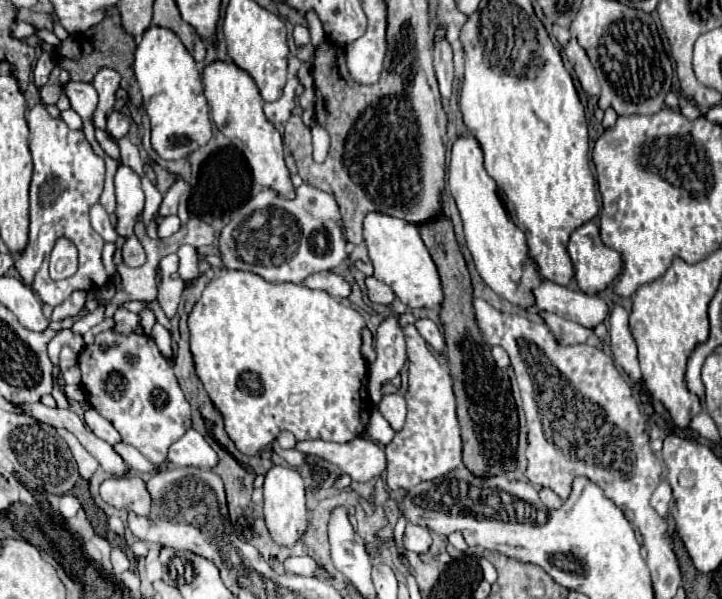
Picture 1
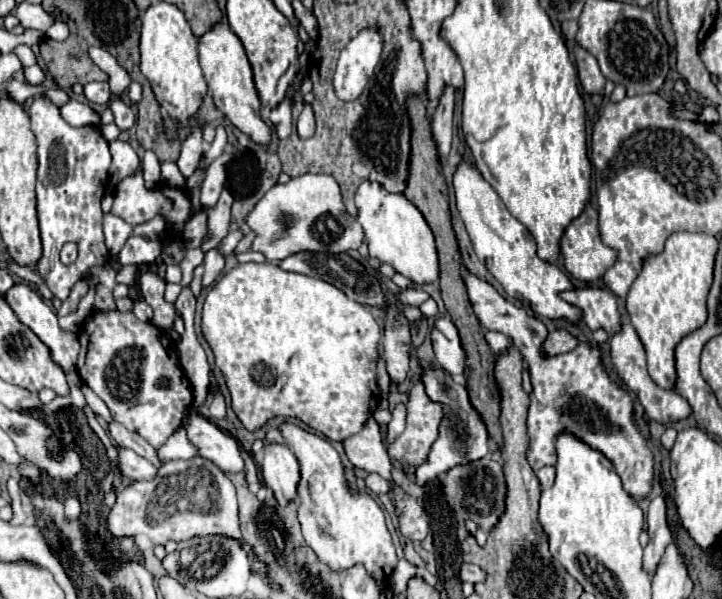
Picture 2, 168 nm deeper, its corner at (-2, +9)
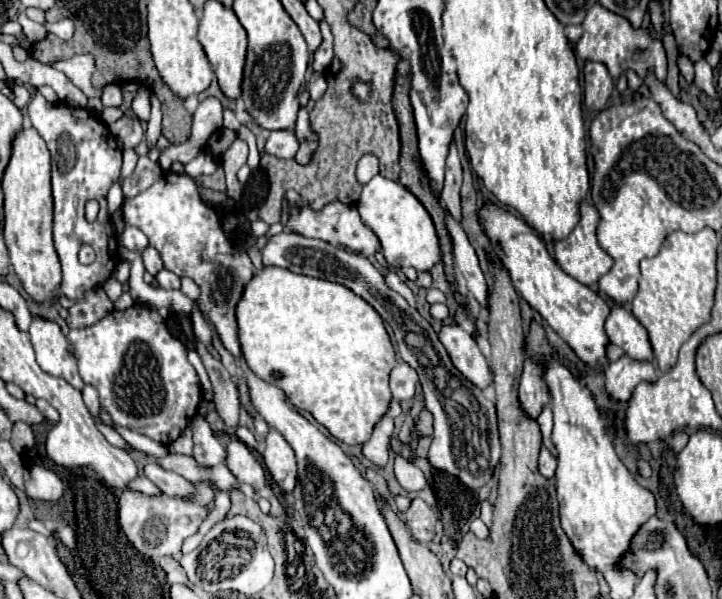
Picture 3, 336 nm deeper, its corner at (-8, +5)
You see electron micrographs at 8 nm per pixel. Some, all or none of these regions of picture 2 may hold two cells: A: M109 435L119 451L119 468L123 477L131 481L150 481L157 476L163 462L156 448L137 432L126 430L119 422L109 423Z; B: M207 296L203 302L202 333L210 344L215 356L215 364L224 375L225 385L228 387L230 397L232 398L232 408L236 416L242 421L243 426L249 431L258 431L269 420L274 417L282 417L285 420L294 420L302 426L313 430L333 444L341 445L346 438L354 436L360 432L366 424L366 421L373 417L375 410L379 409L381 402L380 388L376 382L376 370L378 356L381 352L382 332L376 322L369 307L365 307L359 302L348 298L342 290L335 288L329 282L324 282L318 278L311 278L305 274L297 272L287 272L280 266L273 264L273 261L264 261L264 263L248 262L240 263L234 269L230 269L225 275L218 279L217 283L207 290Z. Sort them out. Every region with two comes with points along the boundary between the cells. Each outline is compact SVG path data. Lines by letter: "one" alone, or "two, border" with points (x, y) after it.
A: two, border (117, 447), (123, 446), (135, 451), (158, 468)
B: one

